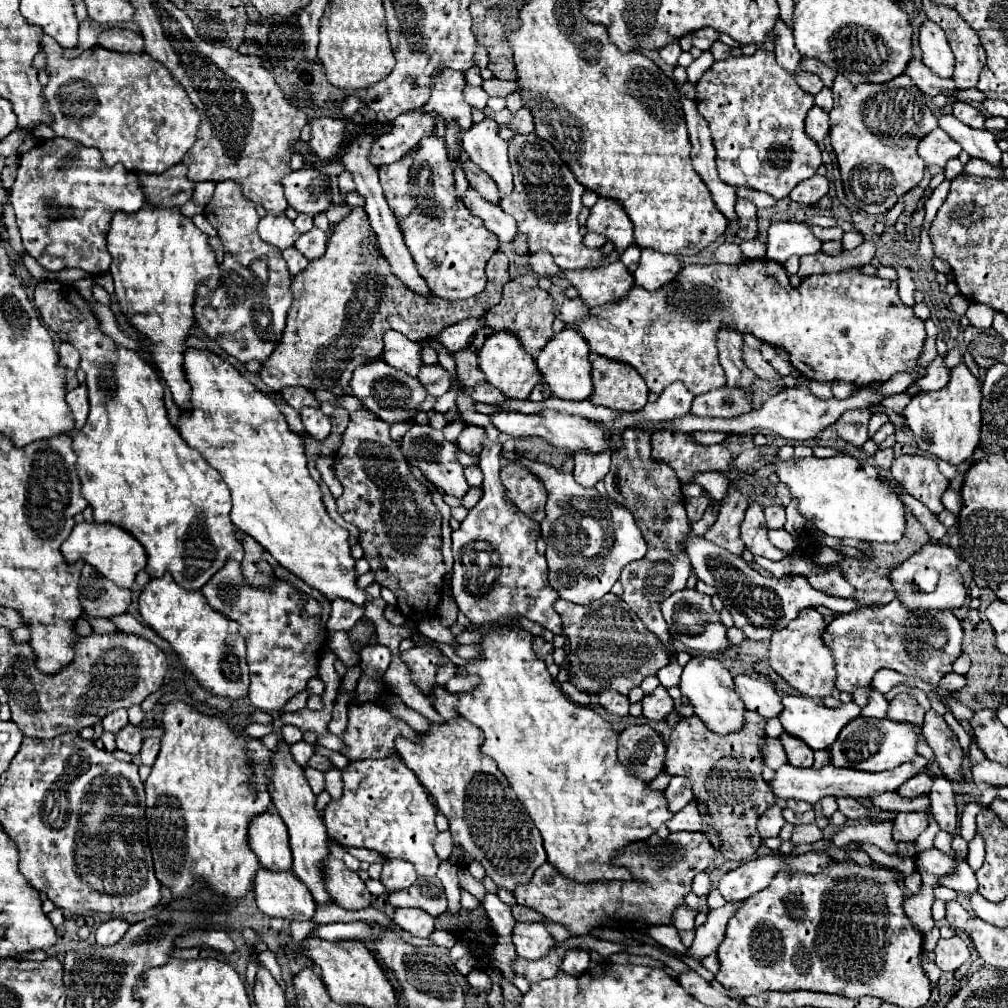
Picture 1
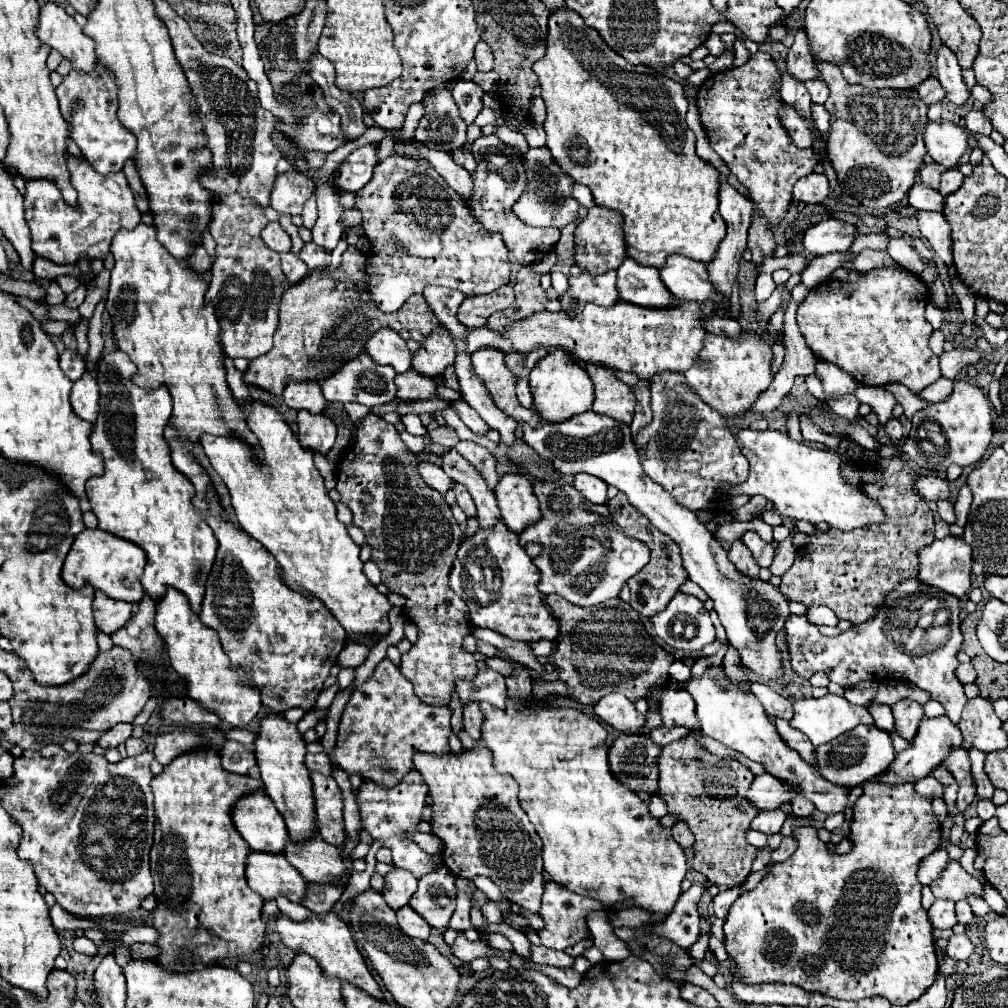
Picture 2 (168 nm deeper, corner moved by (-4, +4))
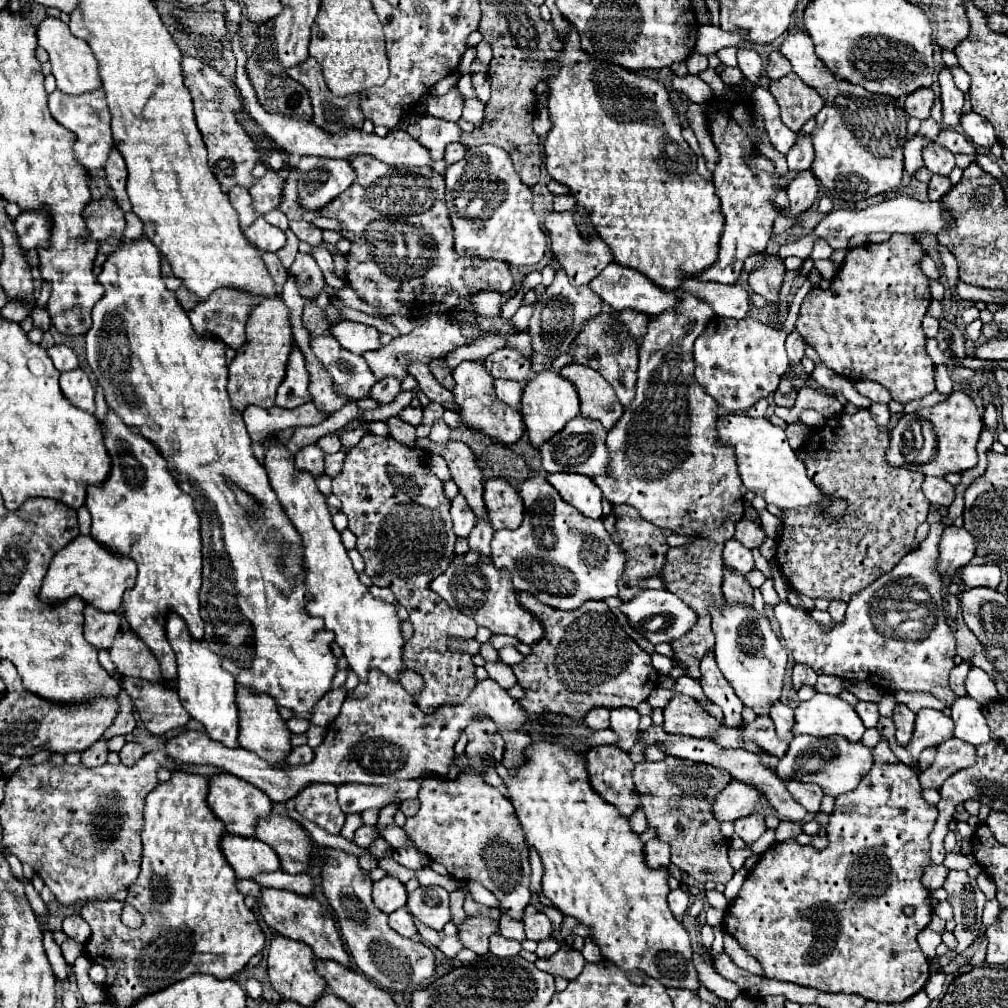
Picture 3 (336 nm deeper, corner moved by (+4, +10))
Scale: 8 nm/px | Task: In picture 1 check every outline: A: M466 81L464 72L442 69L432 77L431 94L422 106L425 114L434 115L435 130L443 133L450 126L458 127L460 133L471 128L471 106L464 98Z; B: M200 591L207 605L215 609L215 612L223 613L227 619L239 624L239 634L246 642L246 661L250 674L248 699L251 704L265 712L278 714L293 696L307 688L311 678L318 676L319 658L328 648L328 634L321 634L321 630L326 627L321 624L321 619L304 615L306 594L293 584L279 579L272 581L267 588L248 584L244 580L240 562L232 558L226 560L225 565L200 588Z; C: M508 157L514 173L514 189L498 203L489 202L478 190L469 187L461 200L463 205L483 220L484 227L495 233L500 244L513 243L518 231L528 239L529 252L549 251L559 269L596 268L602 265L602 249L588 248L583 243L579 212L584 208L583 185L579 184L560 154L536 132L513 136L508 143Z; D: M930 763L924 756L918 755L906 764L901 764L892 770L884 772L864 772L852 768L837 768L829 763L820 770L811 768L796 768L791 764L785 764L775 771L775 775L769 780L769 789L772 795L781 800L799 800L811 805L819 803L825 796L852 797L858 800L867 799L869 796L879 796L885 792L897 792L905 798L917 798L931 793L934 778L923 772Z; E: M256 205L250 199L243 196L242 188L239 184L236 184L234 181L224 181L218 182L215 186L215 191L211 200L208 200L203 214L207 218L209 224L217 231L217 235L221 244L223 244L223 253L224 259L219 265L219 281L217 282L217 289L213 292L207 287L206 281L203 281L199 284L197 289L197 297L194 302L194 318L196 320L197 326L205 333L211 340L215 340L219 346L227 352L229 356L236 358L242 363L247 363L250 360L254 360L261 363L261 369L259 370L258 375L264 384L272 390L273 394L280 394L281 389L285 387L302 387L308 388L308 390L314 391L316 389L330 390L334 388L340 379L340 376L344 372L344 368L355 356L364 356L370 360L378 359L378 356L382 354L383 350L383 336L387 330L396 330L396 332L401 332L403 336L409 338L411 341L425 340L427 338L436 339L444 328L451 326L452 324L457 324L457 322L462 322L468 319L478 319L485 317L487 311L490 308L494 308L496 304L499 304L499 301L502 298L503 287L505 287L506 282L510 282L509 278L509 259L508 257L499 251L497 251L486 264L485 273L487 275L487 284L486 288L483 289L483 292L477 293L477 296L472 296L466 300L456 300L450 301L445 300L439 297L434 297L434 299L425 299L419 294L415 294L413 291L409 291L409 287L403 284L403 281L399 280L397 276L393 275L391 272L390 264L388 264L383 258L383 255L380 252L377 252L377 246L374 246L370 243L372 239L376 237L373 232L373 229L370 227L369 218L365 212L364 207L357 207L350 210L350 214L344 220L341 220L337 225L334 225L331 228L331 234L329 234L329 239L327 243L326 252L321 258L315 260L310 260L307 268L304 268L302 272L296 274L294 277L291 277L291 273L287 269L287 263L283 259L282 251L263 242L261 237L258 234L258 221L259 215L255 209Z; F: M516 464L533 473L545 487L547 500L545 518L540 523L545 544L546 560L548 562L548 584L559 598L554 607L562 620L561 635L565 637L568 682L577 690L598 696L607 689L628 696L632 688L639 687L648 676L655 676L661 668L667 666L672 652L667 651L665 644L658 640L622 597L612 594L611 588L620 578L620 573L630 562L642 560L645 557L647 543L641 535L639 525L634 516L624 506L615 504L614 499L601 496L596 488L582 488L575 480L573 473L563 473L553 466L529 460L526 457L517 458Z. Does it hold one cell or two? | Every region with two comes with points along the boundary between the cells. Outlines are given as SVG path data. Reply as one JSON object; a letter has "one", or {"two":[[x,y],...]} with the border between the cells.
{"A":"one","B":"one","C":{"two":[[499,203],[499,206],[512,217],[518,230]]},"D":{"two":[[922,772],[907,779],[896,791]]},"E":{"two":[[292,277],[289,288],[293,299],[286,312],[285,324],[278,344],[260,362]]},"F":{"two":[[609,592],[586,605],[580,605],[573,601],[559,598]]}}

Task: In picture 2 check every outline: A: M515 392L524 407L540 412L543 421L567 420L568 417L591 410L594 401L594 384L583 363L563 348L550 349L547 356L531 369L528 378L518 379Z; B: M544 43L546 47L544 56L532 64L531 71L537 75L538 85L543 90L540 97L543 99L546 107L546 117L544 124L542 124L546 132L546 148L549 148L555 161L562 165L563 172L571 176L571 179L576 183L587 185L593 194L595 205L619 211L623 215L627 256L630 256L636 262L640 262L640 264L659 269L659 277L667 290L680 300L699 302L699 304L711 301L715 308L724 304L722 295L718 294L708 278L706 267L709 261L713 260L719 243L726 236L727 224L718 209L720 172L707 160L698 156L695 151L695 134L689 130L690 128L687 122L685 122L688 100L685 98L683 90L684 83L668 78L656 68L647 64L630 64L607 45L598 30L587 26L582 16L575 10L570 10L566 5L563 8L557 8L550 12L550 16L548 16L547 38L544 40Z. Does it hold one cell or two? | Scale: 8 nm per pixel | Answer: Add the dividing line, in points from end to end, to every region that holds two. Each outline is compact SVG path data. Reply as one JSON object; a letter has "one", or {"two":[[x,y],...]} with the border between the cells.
{"A":{"two":[[528,378],[532,405],[534,407]]},"B":{"two":[[706,264],[686,255],[671,253],[665,257],[664,262],[657,268]]}}

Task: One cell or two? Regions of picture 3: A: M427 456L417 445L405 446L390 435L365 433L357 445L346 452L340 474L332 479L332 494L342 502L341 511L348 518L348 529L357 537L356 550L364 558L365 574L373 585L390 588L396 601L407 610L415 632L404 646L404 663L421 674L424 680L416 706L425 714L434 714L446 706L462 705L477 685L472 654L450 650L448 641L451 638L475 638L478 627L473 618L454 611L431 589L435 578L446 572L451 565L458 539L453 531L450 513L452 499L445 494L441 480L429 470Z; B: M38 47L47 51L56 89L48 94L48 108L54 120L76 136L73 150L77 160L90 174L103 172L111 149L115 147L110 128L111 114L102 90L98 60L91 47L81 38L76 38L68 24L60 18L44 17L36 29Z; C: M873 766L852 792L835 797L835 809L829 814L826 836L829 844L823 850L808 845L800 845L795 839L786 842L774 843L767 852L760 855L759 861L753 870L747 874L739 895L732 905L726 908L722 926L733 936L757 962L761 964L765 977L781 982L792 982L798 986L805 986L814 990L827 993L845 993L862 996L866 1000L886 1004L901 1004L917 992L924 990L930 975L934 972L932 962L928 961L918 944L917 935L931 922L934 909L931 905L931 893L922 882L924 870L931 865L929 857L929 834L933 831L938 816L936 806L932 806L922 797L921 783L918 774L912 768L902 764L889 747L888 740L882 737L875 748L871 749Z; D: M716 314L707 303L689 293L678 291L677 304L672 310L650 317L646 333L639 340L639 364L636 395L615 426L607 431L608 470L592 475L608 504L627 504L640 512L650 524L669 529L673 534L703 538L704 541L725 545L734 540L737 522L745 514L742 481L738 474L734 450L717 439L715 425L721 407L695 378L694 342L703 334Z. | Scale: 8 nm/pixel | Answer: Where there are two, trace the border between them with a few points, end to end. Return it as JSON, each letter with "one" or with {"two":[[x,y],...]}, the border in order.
{"A":"one","B":{"two":[[101,88],[98,87],[90,92],[83,92],[73,96],[58,88],[56,89]]},"C":"one","D":"one"}

